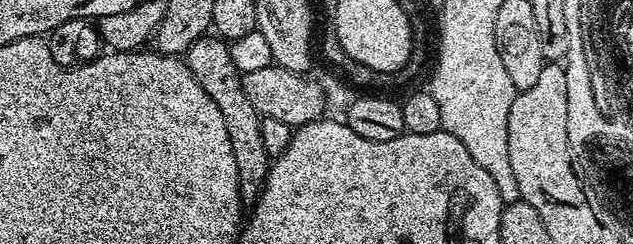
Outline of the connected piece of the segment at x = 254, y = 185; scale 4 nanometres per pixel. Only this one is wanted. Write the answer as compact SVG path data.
M218 37L201 38L188 49L185 62L193 77L197 77L197 85L201 85L201 89L213 97L217 109L221 109L225 129L229 129L229 145L233 145L233 161L237 161L239 196L245 201L258 199L273 159L265 153L265 141L261 141L261 117L257 109L253 109L249 97L245 97L243 77L237 65L233 65L230 46Z

